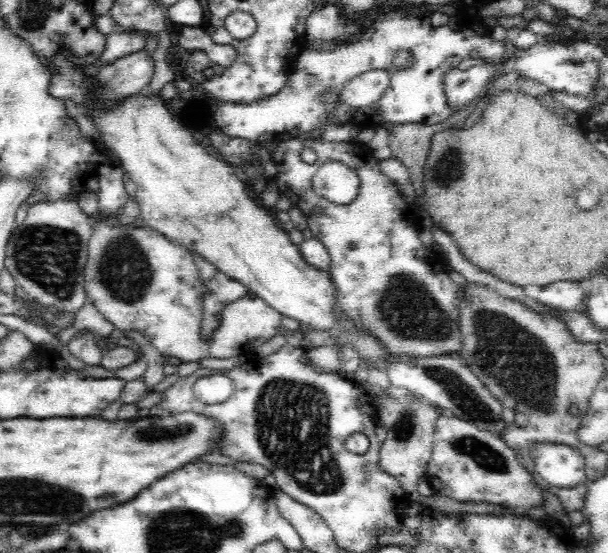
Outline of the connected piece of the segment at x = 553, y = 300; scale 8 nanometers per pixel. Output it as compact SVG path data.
M558 281L548 287L543 287L538 295L538 301L560 311L582 311L582 301L587 297L586 290L580 282Z

